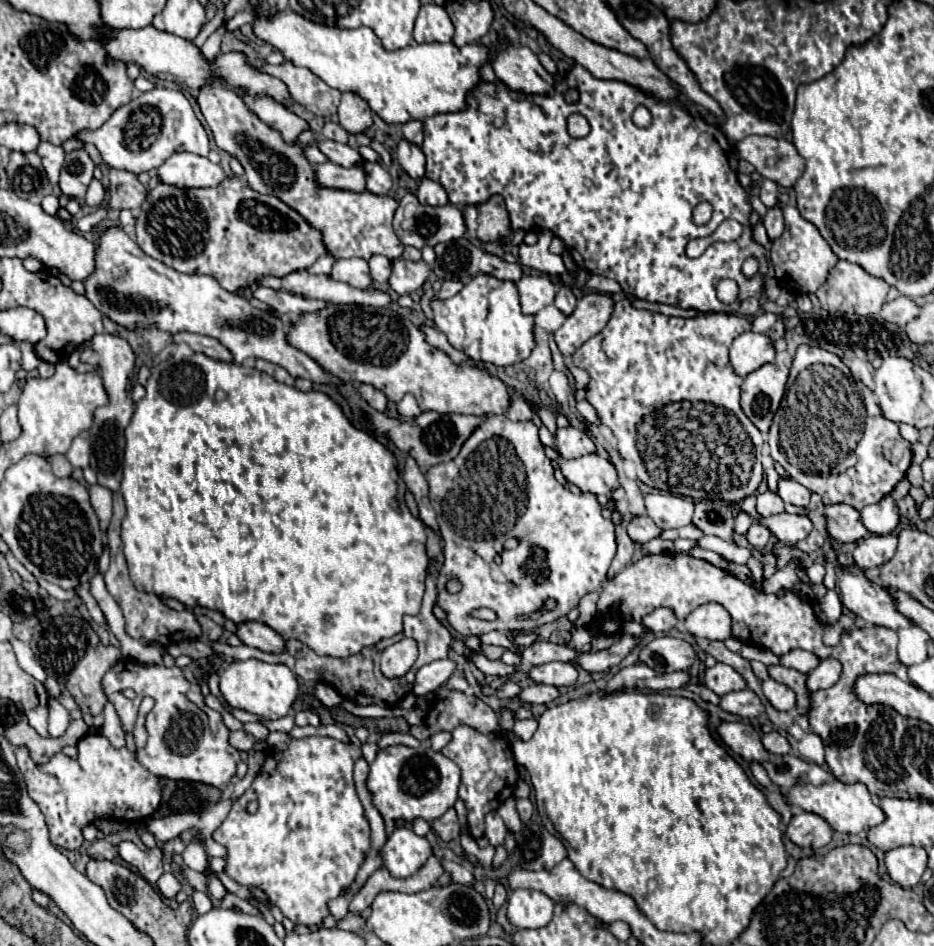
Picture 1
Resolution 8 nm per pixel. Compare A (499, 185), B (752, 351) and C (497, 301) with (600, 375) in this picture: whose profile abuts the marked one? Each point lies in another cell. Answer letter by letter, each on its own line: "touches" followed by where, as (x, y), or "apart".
A: touches (720, 312)
B: touches (728, 354)
C: apart

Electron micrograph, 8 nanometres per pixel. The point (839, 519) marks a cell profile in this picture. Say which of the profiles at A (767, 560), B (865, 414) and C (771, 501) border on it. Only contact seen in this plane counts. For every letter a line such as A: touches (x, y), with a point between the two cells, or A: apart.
A: apart
B: touches (844, 503)
C: apart

